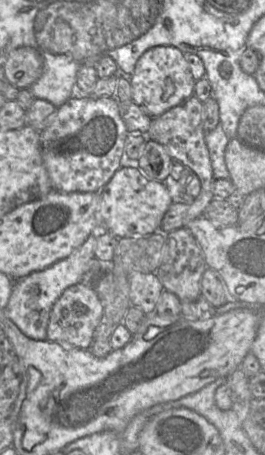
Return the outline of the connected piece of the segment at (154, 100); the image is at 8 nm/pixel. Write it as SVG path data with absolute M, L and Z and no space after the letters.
M156 46L144 52L129 77L132 101L152 119L176 107L194 95L192 77L184 53L173 46Z

